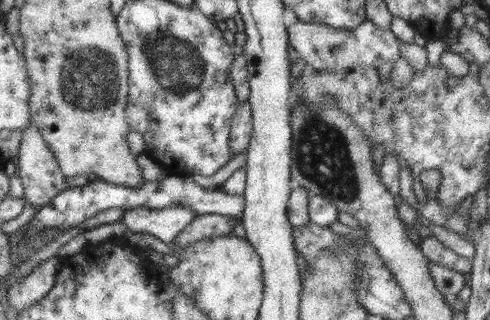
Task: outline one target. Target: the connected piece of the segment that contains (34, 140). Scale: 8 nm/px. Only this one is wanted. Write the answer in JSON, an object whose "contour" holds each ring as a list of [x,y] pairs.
{"contour":[[[32,123],[23,131],[20,142],[19,156],[16,163],[16,175],[20,177],[24,188],[23,197],[32,206],[42,206],[50,203],[57,193],[64,191],[67,186],[65,175],[62,173],[55,155],[42,139],[39,129]]]}

